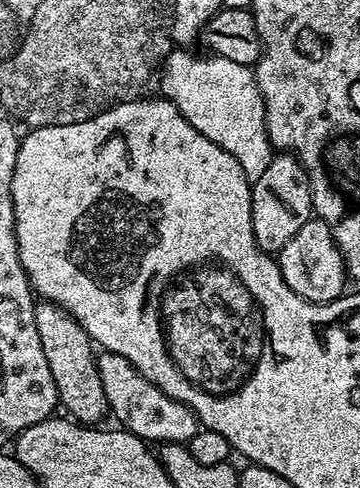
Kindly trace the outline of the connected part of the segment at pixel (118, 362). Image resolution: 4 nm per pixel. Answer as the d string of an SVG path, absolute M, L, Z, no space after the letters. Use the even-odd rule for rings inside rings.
M101 350L96 356L98 373L102 377L102 389L106 389L106 401L108 402L109 412L114 416L121 428L129 431L132 435L137 435L140 439L152 445L163 445L165 443L188 444L190 437L194 433L202 430L200 421L196 414L186 405L174 401L138 373L126 357L118 357L118 353L113 351Z

